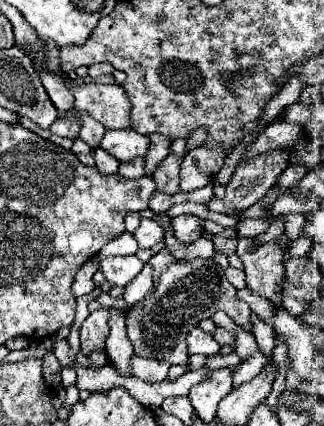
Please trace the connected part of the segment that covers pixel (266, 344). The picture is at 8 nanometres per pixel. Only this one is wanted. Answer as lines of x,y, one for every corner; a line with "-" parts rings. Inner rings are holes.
252,313
252,333
258,341
260,351
268,353
270,361
272,361
272,349
274,349
274,333
270,325
264,325
264,321
260,321
260,317
256,317
256,313

